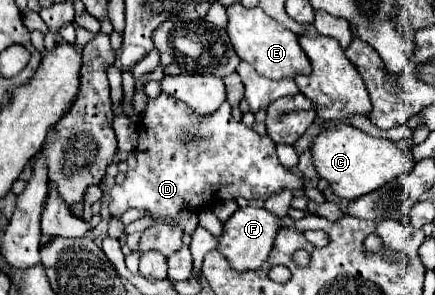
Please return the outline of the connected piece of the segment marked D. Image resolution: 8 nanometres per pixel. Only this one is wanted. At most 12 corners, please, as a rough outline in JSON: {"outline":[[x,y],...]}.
{"outline":[[160,92],[112,216],[156,220],[140,250],[178,250],[176,216],[304,186],[276,144]]}

